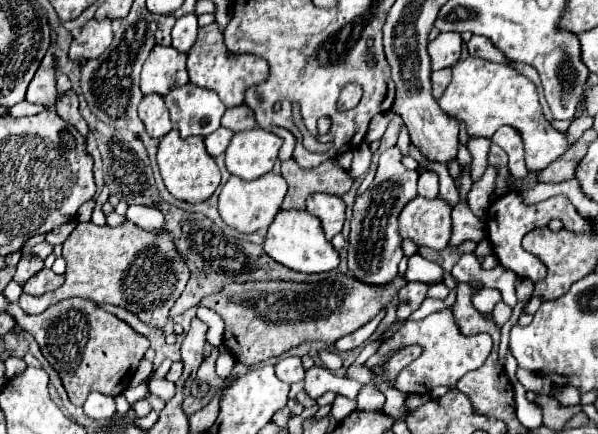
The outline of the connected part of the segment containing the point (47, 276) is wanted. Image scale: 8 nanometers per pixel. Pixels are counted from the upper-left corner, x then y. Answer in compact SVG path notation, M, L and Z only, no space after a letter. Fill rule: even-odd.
M43 268L41 272L37 272L25 286L23 290L31 296L43 296L51 290L57 290L63 284L63 276L57 276L53 270Z

